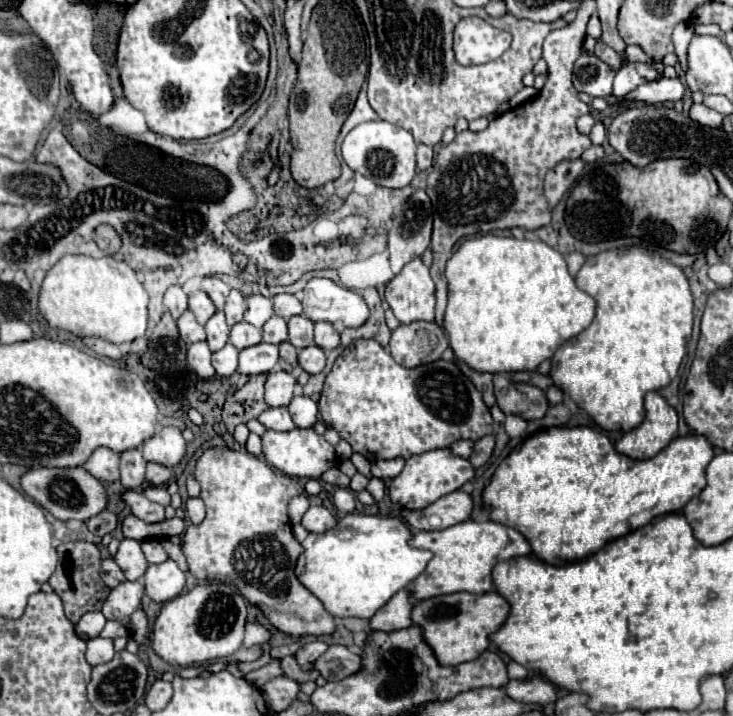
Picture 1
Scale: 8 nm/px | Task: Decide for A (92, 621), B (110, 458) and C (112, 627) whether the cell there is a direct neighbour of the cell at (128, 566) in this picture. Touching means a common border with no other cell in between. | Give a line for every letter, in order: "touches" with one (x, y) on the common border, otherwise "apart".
A: apart
B: apart
C: apart

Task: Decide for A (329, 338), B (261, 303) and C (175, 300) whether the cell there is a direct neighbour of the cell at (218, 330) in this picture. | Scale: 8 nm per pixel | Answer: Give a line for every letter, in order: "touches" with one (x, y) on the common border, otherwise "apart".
A: apart
B: apart
C: apart

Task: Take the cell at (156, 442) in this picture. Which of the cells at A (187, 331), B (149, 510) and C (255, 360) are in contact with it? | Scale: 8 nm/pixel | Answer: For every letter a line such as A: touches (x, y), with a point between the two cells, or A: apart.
A: apart
B: apart
C: apart

